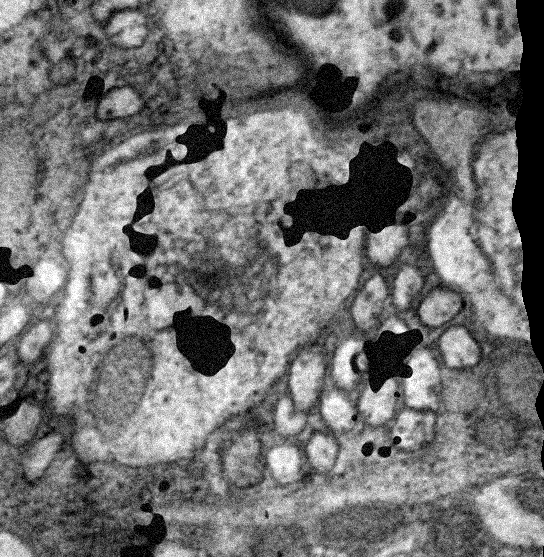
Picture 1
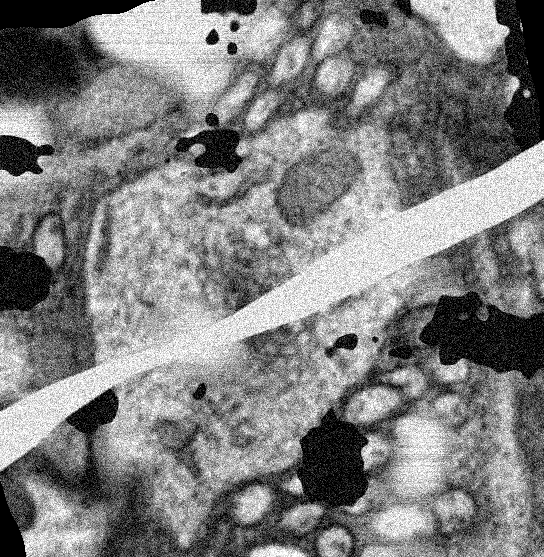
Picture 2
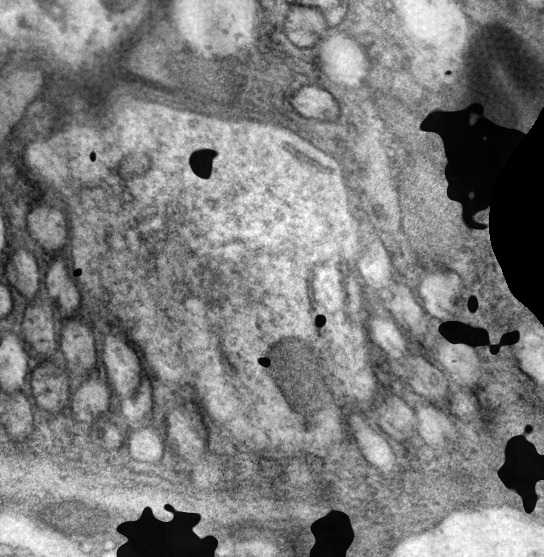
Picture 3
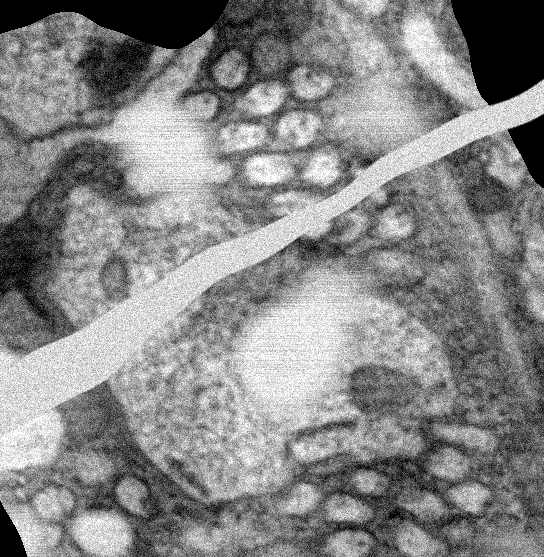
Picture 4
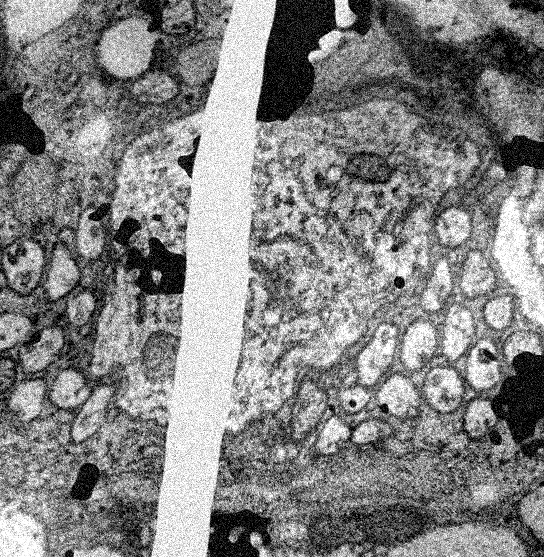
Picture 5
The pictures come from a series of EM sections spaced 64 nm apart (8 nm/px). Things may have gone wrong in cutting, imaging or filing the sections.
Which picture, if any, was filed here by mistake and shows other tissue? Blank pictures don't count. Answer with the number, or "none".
none

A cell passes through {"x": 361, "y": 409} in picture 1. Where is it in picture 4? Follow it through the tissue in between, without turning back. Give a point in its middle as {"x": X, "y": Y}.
{"x": 297, "y": 130}

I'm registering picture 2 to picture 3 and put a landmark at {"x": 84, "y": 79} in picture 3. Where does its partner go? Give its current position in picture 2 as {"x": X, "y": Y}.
{"x": 103, "y": 520}

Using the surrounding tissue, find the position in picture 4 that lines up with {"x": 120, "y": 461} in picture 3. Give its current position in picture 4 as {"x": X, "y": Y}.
{"x": 407, "y": 190}

